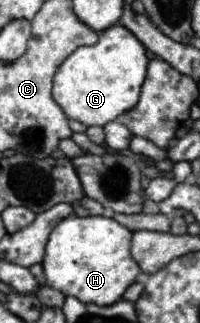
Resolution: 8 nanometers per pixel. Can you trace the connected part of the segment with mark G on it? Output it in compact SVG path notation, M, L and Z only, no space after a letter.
M112 25L102 31L96 45L78 47L58 67L54 75L52 97L68 119L80 121L86 127L102 127L136 105L146 79L146 67L148 57L144 45L122 25Z

